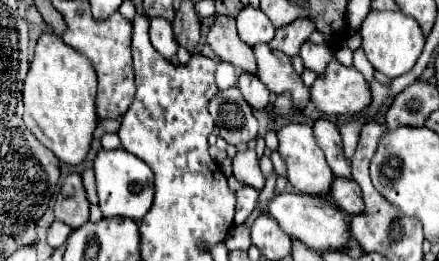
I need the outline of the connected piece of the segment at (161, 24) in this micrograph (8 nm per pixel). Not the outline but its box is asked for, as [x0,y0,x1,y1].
[150,18,178,60]

